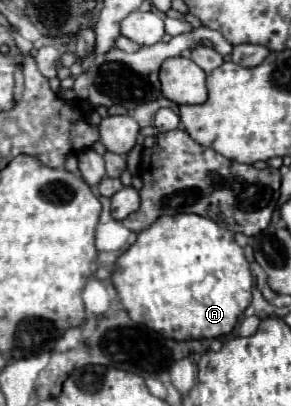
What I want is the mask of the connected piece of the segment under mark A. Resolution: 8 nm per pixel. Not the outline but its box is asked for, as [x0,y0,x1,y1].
[111,214,253,340]

